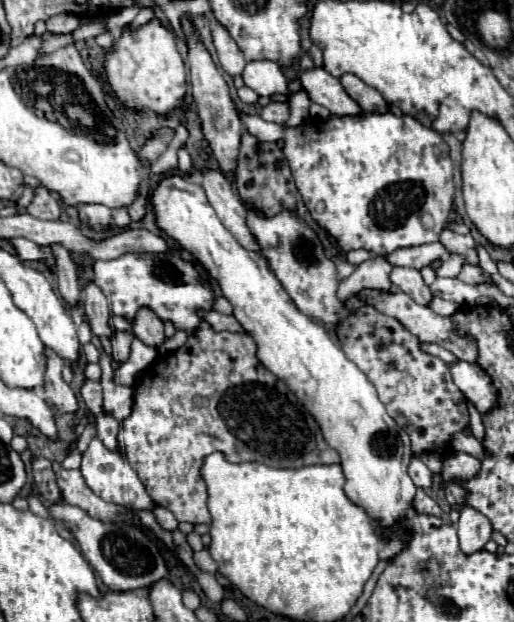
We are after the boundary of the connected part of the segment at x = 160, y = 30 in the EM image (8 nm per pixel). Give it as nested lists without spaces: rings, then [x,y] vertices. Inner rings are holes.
[[[158,19],[148,21],[140,29],[124,29],[122,31],[120,39],[116,39],[116,45],[114,45],[112,53],[106,55],[106,73],[108,73],[108,81],[110,81],[112,91],[130,109],[148,107],[154,113],[170,113],[170,111],[178,111],[184,105],[182,103],[184,93],[186,93],[184,63],[182,63],[180,53],[176,51],[176,41],[174,41],[174,35],[172,35],[170,27],[160,23]]]

